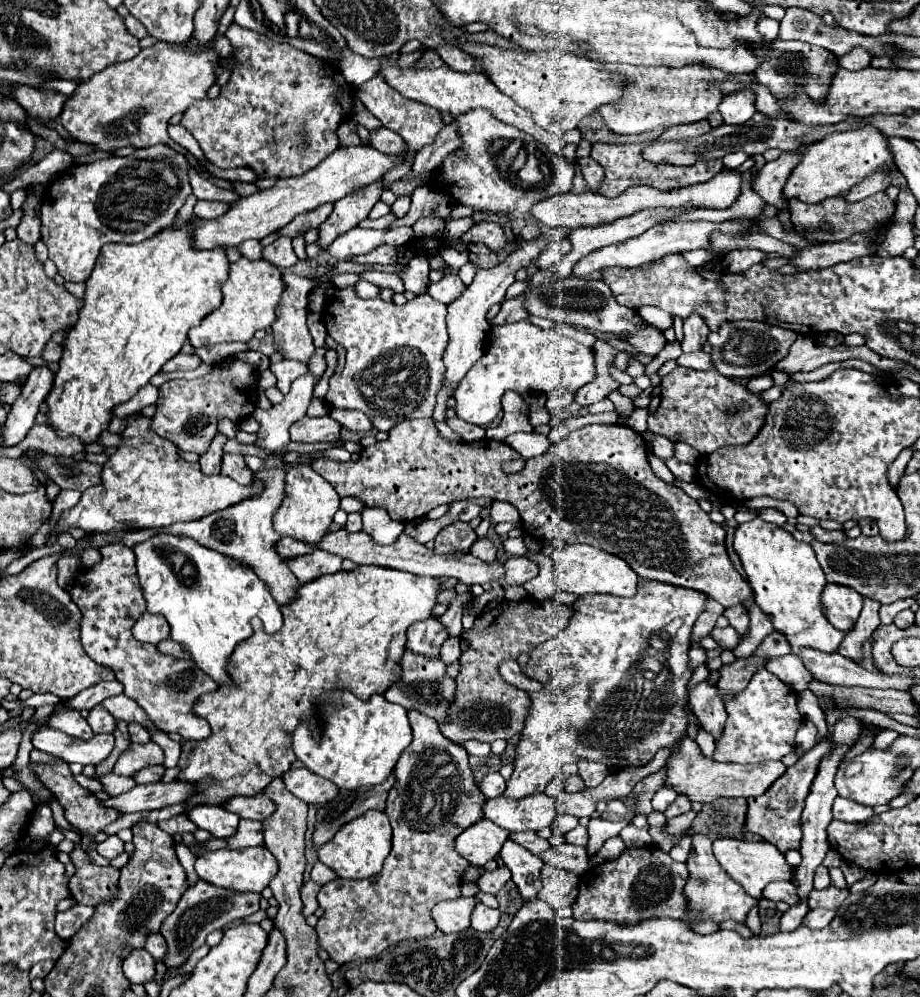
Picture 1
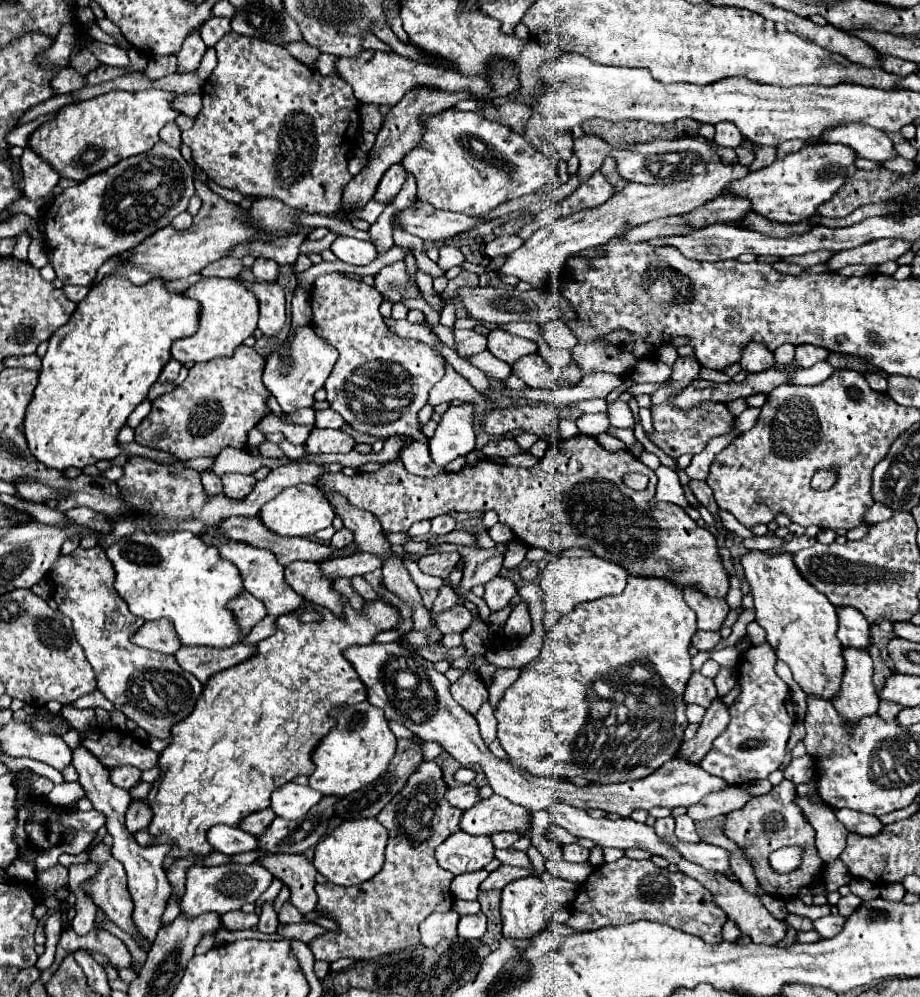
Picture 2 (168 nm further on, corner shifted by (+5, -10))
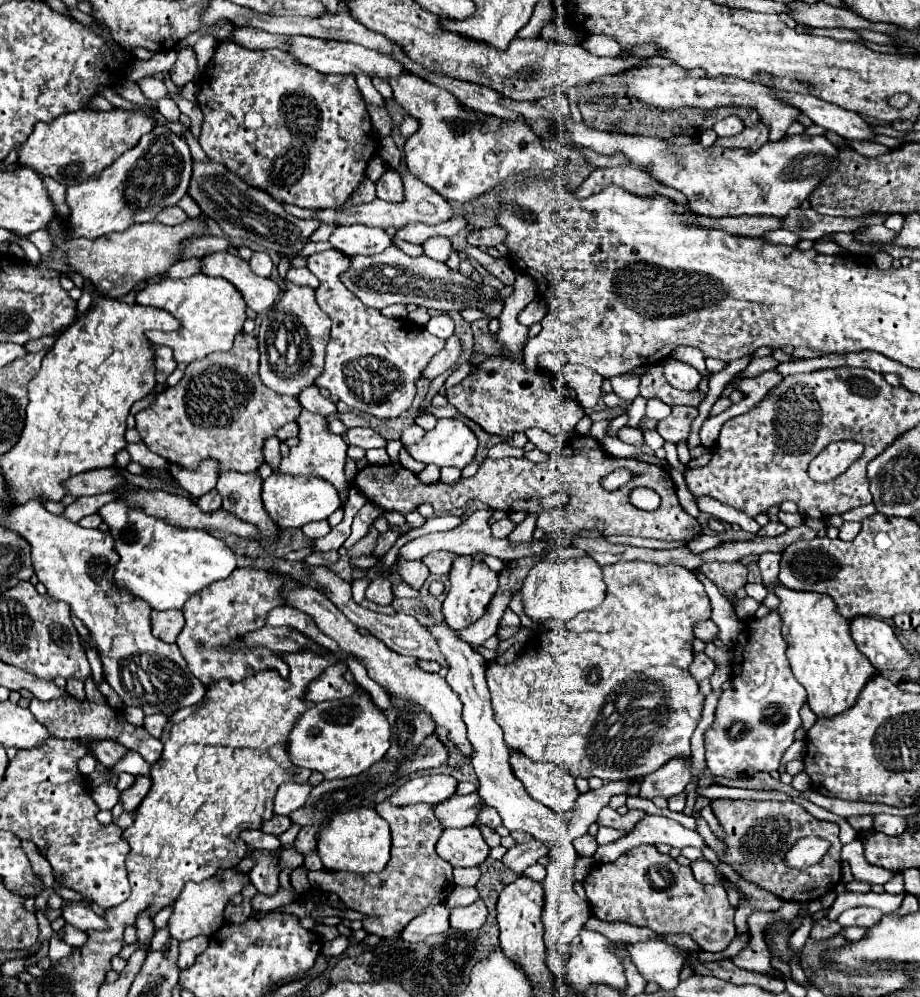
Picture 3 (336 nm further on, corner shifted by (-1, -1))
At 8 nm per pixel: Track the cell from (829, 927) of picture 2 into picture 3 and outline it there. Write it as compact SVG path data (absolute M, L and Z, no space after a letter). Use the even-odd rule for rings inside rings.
M850 908L844 914L838 916L838 924L842 928L846 926L872 926L872 922L876 922L876 918L880 918L880 910L872 910L872 908Z

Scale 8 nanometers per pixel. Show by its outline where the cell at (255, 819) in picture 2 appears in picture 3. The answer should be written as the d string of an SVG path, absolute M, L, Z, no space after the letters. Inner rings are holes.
M274 814L270 820L266 820L264 824L262 824L262 830L264 832L268 832L268 834L282 834L282 832L286 832L288 828L290 828L290 818L288 816L280 816L280 814Z

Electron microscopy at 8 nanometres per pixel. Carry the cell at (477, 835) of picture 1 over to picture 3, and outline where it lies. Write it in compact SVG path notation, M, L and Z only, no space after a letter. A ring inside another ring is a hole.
M478 826L470 828L448 828L440 836L440 842L436 844L436 852L440 858L450 862L452 866L468 868L478 866L488 858L488 844L484 842L484 836Z

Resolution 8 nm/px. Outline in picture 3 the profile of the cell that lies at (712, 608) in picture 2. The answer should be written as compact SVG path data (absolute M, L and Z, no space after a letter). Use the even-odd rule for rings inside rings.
M712 562L700 566L700 572L716 584L718 590L736 594L744 584L746 584L746 568L740 562L734 564L722 564L722 562Z

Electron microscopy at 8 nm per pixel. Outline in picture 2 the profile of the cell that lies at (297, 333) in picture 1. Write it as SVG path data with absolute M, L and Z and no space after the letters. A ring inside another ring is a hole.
M246 279L240 281L258 299L258 309L260 309L258 329L264 335L276 337L286 321L286 309L284 309L286 299L282 287L278 283L262 283L262 281L246 281Z

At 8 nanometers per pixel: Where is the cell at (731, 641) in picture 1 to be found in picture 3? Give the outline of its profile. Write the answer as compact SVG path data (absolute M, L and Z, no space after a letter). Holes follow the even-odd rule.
M704 620L694 626L694 636L704 642L712 642L718 636L718 626L712 620Z

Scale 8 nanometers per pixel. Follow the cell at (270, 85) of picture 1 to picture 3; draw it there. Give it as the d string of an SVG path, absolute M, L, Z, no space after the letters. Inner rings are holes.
M224 40L216 46L216 52L212 56L212 62L208 62L208 66L204 68L204 72L198 78L198 106L204 114L204 124L202 124L202 134L200 134L200 146L206 152L206 156L212 162L224 164L228 166L230 172L238 174L246 184L266 190L272 198L286 202L286 204L294 204L294 206L302 206L302 208L338 208L342 206L348 196L356 190L356 186L360 184L364 172L366 172L366 164L368 160L378 152L378 140L374 136L372 130L372 122L370 122L370 114L366 110L366 102L360 94L360 88L356 86L356 76L348 74L348 76L336 76L336 74L320 74L318 70L300 64L296 58L292 58L292 54L276 50L276 48L268 48L268 50L248 50L240 44L236 44L234 40Z

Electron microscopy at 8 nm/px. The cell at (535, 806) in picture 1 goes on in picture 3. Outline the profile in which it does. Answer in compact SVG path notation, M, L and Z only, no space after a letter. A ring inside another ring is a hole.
M478 792L466 794L466 796L452 796L448 802L440 802L436 806L436 816L440 822L444 822L446 828L466 828L476 824L480 808L484 806L484 800Z

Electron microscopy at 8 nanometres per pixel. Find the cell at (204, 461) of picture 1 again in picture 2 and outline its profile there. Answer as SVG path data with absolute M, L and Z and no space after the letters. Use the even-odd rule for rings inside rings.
M204 471L202 473L202 485L204 485L204 491L208 497L214 497L214 495L220 495L222 493L222 483L220 483L220 477L210 473L210 471Z

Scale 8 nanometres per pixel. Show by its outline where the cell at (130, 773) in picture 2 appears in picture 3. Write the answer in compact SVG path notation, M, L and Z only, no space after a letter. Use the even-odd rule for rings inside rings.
M104 740L104 742L86 742L94 748L96 752L96 758L100 760L100 764L108 770L112 770L128 752L128 748L124 748L122 744L118 742L112 742L112 740Z

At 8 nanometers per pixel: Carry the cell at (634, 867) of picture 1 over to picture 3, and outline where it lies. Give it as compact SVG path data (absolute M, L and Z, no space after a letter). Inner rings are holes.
M636 846L626 858L608 864L596 864L584 878L584 890L592 906L592 914L606 922L628 922L646 926L654 932L688 934L708 952L722 952L736 936L734 906L728 902L726 890L718 884L702 884L694 878L690 866L680 866L668 854L660 854L654 846Z

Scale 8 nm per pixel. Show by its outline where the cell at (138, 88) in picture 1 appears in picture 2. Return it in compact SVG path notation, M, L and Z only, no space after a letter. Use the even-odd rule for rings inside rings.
M112 91L90 101L62 107L54 121L40 125L28 139L28 147L46 161L60 177L72 181L84 181L94 173L100 173L120 159L140 155L152 149L160 137L158 131L178 117L172 109L176 93L168 91Z

